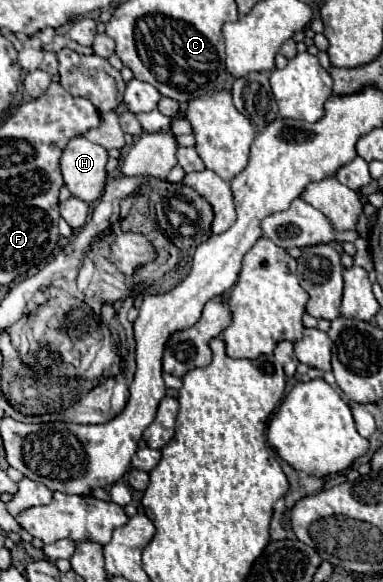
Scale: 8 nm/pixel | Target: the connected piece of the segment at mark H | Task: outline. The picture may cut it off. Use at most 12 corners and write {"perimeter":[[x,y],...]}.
{"perimeter":[[75,136],[61,158],[73,196],[95,202],[107,180],[107,150]]}

